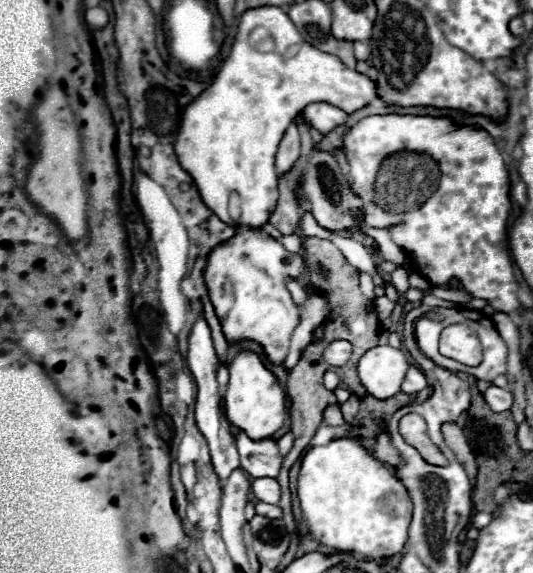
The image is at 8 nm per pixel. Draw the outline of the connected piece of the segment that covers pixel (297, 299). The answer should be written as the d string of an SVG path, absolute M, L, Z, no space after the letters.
M288 279L286 282L287 289L290 291L294 302L299 308L302 308L306 299L306 291L299 282Z

